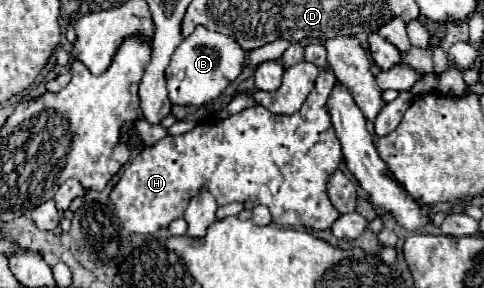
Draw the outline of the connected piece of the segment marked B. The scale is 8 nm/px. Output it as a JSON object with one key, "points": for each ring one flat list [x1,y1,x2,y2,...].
{"points":[[198,26,190,36,180,42,166,68,166,86,170,102,180,106,202,106,218,98,224,88,234,82,244,70,244,60,246,52,232,38]]}

